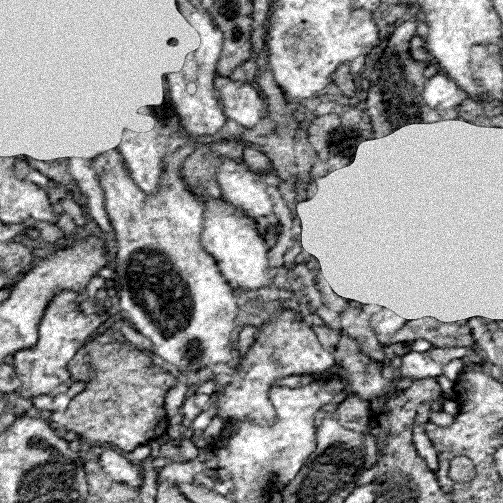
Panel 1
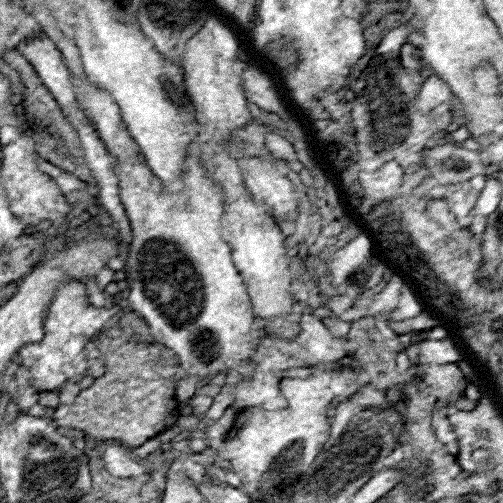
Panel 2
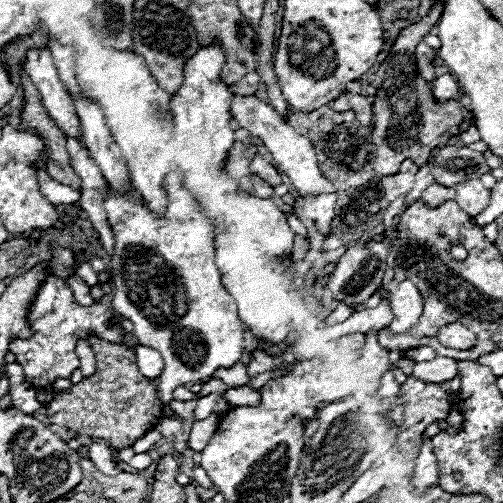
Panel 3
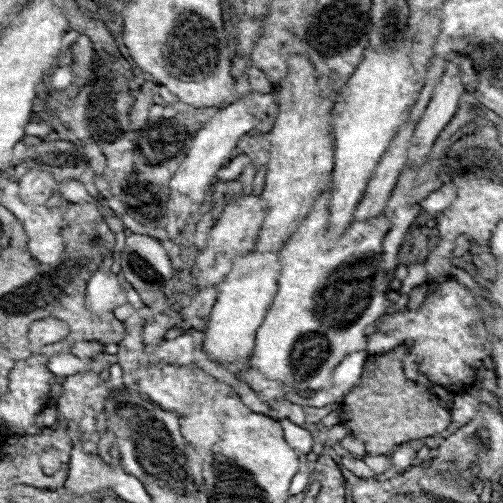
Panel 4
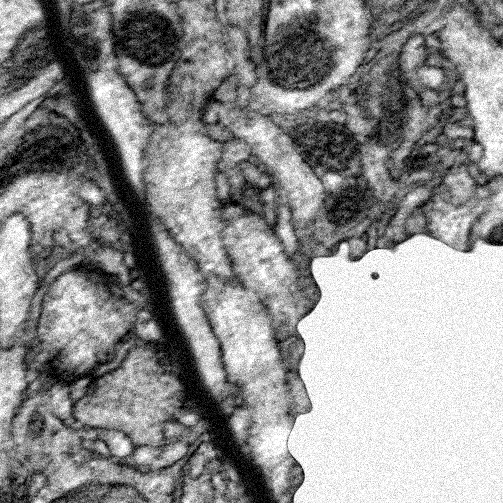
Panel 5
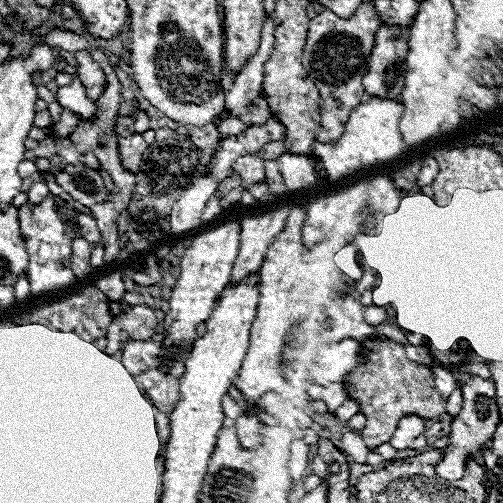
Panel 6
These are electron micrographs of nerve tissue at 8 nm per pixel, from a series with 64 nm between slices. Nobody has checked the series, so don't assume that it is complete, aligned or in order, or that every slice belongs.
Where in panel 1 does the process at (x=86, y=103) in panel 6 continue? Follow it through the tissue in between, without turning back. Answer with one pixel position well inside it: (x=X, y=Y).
(x=437, y=93)

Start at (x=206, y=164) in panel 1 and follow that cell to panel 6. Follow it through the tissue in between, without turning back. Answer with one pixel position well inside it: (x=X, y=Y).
(x=252, y=170)

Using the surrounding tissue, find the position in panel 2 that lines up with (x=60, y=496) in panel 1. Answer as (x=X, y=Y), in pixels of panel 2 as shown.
(x=63, y=494)

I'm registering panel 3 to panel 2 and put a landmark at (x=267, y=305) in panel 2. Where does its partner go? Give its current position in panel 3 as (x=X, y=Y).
(x=254, y=306)

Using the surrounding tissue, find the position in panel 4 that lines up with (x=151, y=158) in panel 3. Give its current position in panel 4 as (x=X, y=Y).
(x=350, y=166)

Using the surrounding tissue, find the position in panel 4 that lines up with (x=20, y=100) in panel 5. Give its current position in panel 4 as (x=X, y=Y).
(x=502, y=109)

